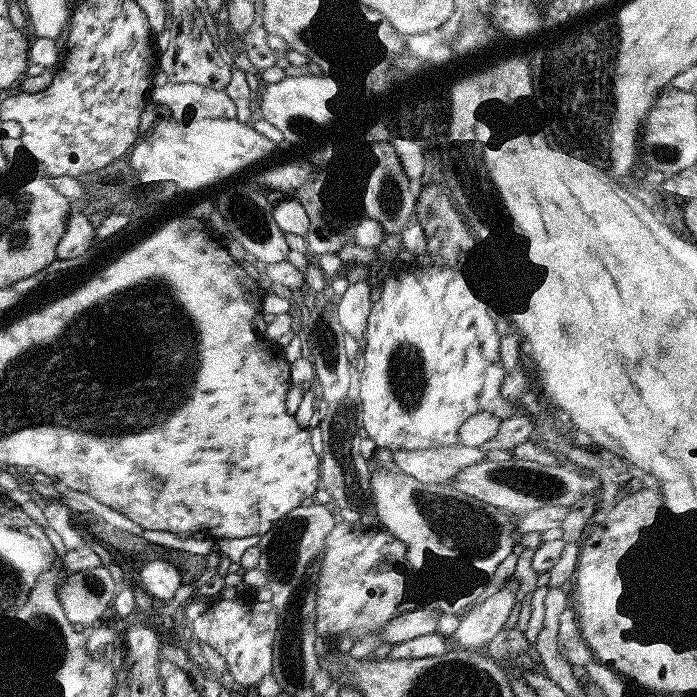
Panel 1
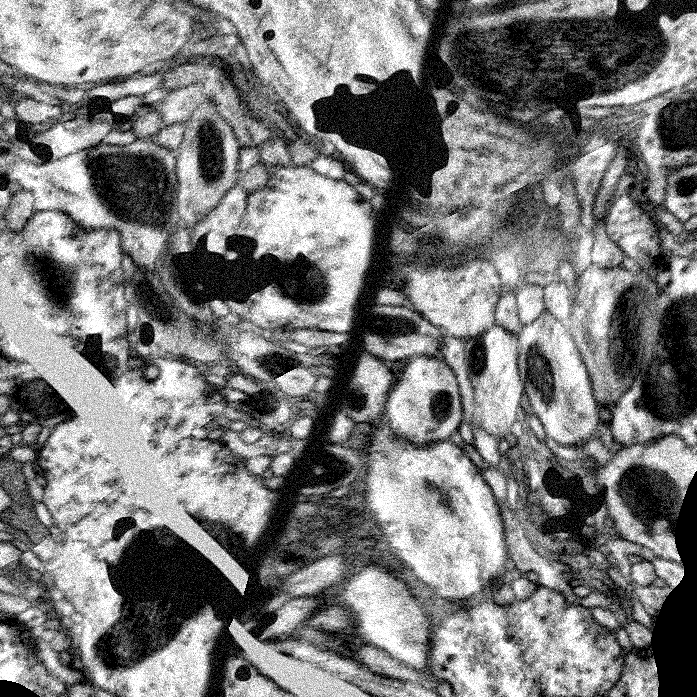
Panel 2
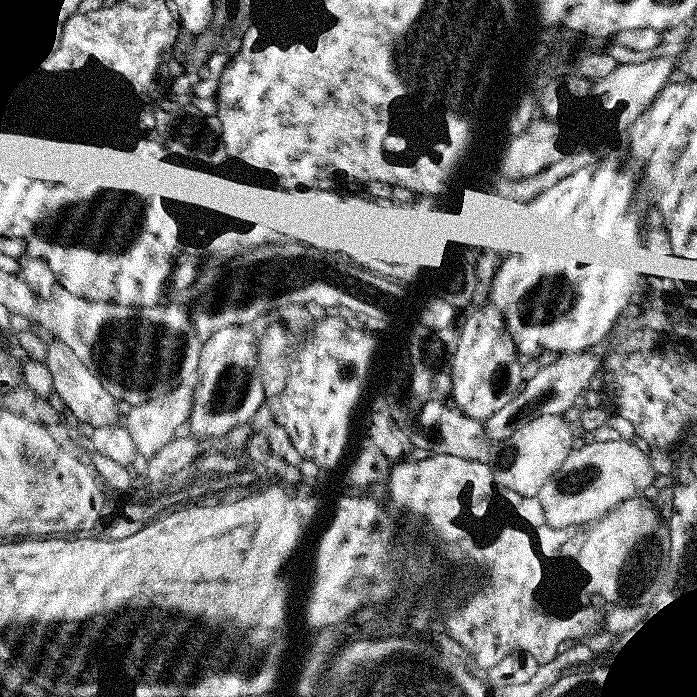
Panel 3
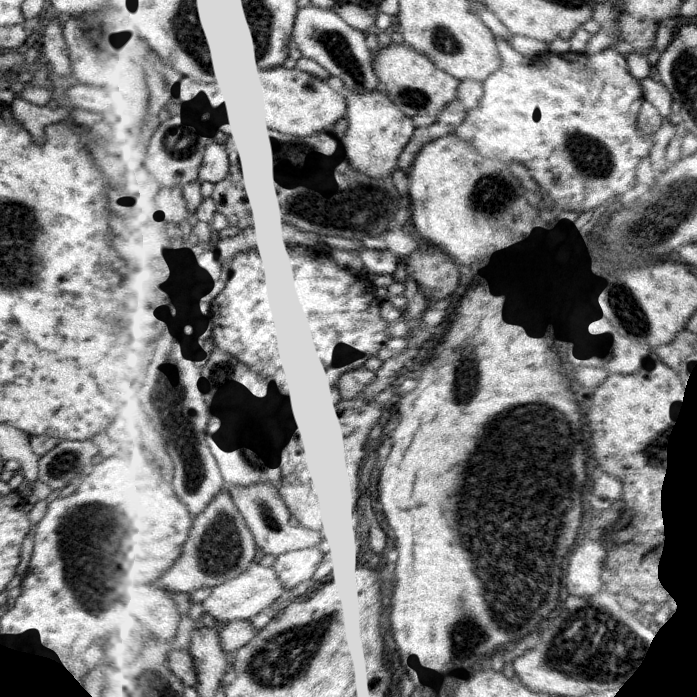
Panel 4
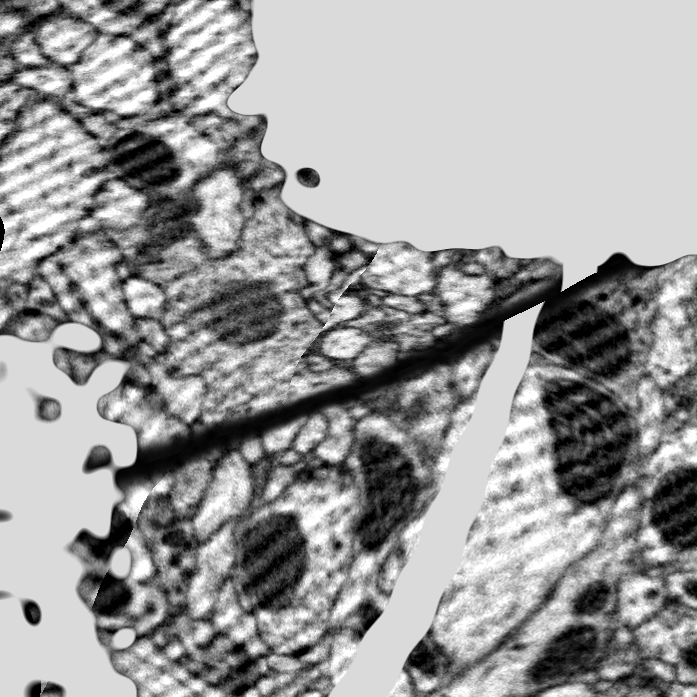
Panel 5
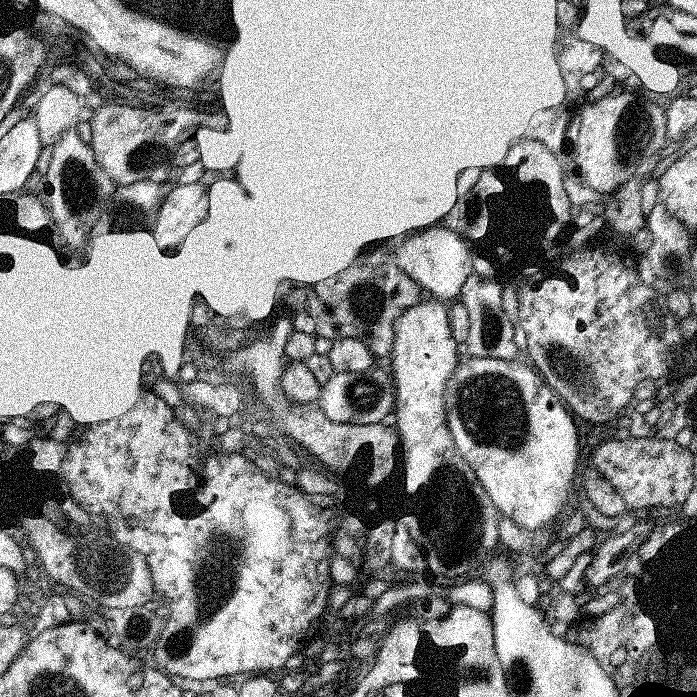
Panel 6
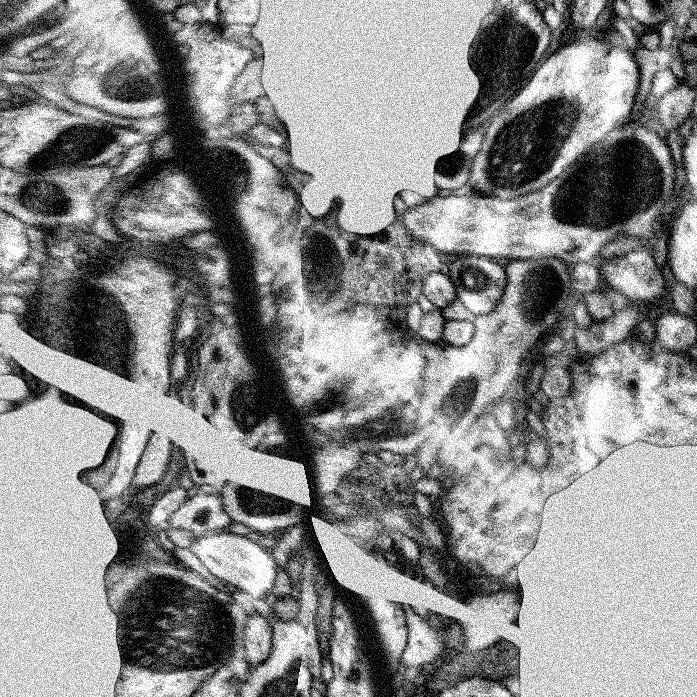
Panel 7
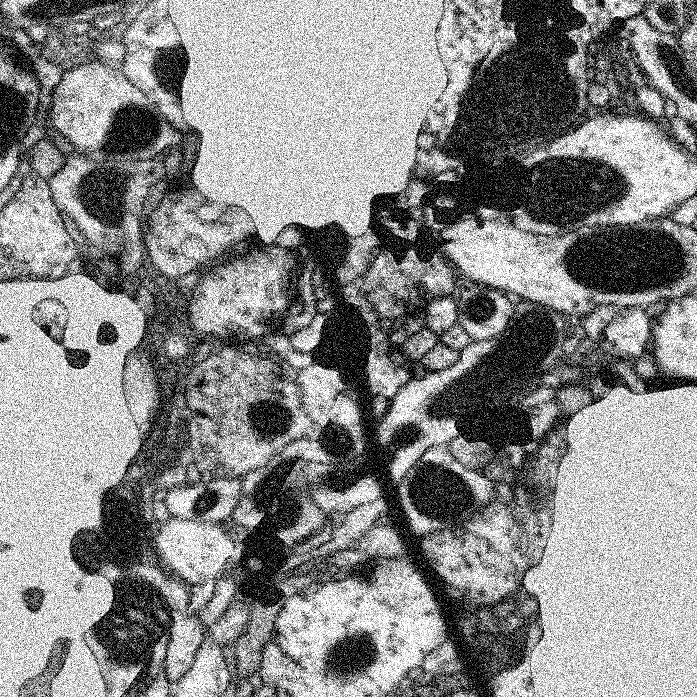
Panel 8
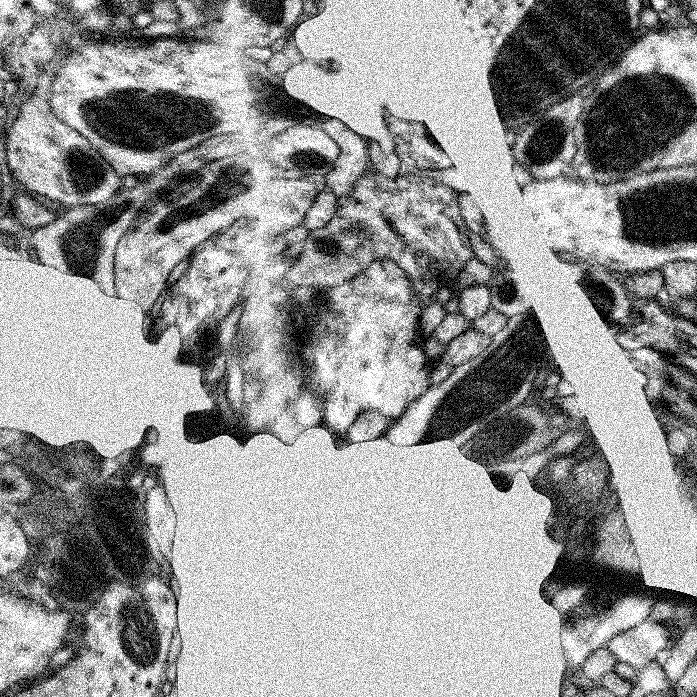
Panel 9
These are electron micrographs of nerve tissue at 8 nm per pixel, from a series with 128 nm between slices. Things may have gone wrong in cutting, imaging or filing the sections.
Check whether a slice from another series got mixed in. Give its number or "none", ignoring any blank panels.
5

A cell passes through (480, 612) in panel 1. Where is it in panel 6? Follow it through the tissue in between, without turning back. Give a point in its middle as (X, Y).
(8, 164)

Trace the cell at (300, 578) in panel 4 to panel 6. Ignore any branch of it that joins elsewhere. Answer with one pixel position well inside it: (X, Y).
(56, 110)

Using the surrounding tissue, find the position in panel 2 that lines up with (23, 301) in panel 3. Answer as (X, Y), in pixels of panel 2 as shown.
(19, 171)

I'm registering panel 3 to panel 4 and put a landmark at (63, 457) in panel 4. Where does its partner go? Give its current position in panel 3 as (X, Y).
(206, 125)

